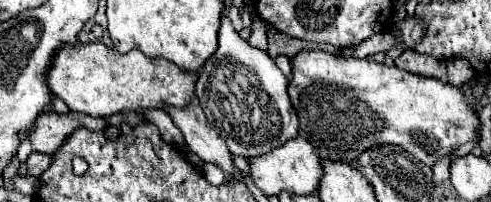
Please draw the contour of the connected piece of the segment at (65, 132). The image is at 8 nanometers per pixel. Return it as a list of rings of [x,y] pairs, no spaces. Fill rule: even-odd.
[[[76,112],[42,114],[36,120],[36,132],[30,134],[30,144],[34,150],[46,152],[46,154],[56,152],[64,144],[64,138],[74,134],[78,128],[100,132],[100,130],[106,130],[108,124],[104,118],[88,118],[86,114],[76,114]]]

